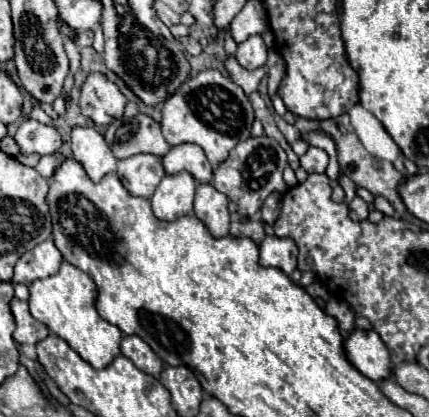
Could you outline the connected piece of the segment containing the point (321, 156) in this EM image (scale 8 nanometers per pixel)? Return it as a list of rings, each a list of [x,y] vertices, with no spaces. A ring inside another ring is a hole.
[[[310,146],[306,150],[304,156],[300,156],[300,166],[306,170],[306,172],[326,172],[326,166],[328,166],[328,154],[322,150],[322,148],[314,148]]]

